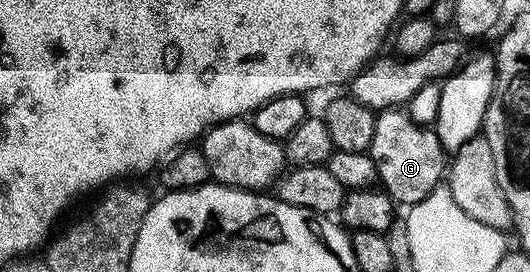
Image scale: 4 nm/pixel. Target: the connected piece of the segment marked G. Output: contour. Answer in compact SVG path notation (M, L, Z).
M390 109L376 112L375 135L368 154L377 170L380 190L402 208L414 207L437 187L447 175L447 152L432 126L421 127L411 121L408 110Z

